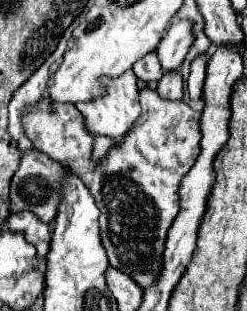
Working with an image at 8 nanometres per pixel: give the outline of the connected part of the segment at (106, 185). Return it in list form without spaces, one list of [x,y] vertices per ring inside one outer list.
[[[146,88],[140,90],[140,106],[142,114],[134,122],[134,126],[128,132],[128,144],[114,144],[110,146],[108,154],[100,160],[92,158],[94,150],[94,136],[88,132],[84,116],[78,112],[74,104],[54,104],[46,96],[30,108],[22,116],[22,128],[26,136],[32,142],[32,148],[48,154],[48,158],[60,162],[64,168],[70,168],[78,178],[88,184],[88,190],[92,192],[96,206],[100,208],[100,236],[102,244],[106,248],[110,266],[128,274],[140,288],[150,288],[164,264],[164,244],[166,244],[166,232],[172,226],[172,220],[178,214],[178,200],[176,200],[176,188],[182,180],[182,176],[192,168],[196,162],[196,156],[200,154],[200,130],[198,130],[198,112],[192,110],[182,100],[164,100],[158,96],[158,92]]]

